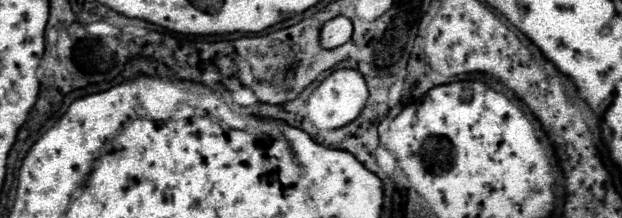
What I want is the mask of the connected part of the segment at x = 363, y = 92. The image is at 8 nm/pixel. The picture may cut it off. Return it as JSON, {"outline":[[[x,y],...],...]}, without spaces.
{"outline":[[[340,68],[340,70],[334,70],[326,80],[322,80],[320,86],[310,94],[308,116],[314,122],[314,126],[320,130],[342,128],[360,114],[360,110],[366,104],[366,98],[368,98],[368,86],[364,82],[364,76],[358,70]]]}

